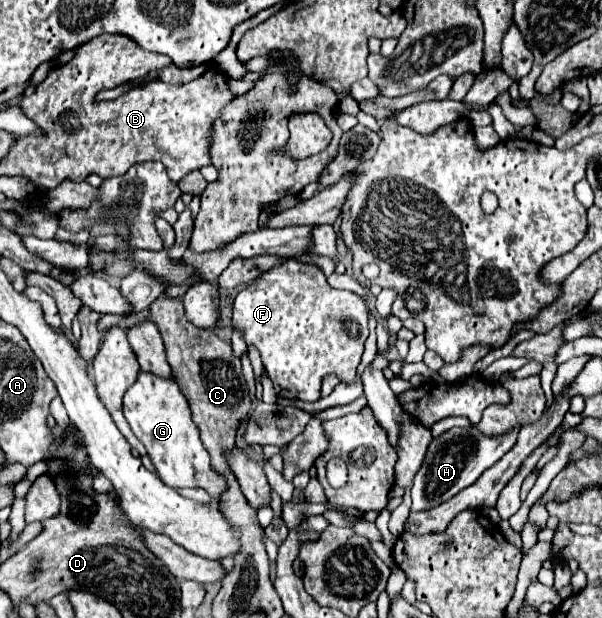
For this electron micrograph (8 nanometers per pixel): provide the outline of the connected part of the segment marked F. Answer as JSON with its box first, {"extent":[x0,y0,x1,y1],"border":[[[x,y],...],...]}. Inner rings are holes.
{"extent":[232,256,368,402],"border":[[[290,256],[284,258],[284,264],[276,264],[276,268],[256,276],[254,286],[246,286],[238,292],[234,300],[232,324],[234,330],[242,332],[248,346],[254,346],[260,352],[264,370],[268,372],[278,396],[316,402],[320,398],[320,382],[324,374],[332,372],[342,382],[354,380],[364,342],[368,338],[368,308],[364,298],[358,294],[332,288],[316,264],[304,262],[300,256]]]}

